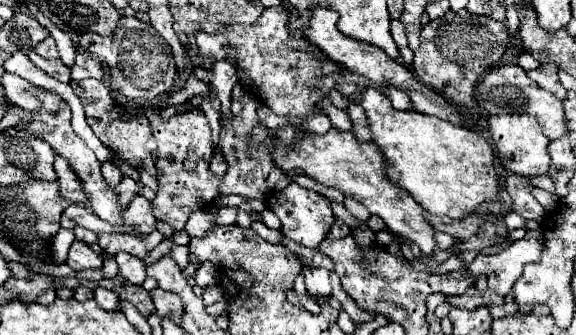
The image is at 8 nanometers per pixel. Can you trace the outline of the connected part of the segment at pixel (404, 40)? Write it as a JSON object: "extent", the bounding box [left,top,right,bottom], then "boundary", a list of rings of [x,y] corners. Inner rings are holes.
{"extent":[390,19,408,47],"boundary":[[[392,19],[390,29],[392,29],[392,37],[394,37],[396,45],[398,45],[398,47],[406,47],[406,45],[408,45],[408,37],[406,37],[406,33],[404,33],[404,25],[402,25],[400,21]]]}

